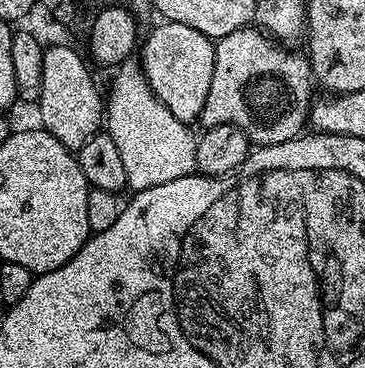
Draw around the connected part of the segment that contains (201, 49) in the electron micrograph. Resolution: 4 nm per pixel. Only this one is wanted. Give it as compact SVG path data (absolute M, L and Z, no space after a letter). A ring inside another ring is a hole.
M168 21L158 24L146 39L144 36L139 51L139 62L148 90L151 95L153 91L152 98L158 104L161 102L179 122L196 124L207 102L207 92L211 90L211 73L215 73L214 40L199 33L199 29L191 29L191 25Z

